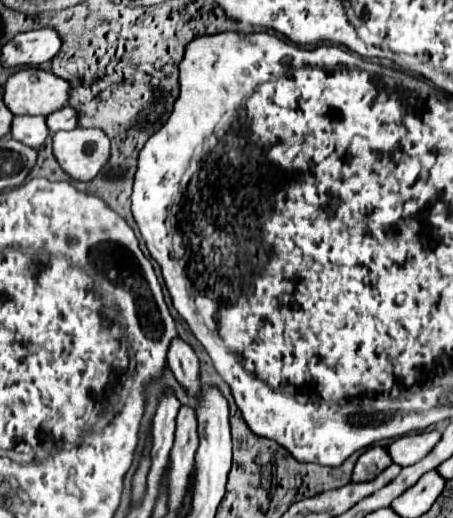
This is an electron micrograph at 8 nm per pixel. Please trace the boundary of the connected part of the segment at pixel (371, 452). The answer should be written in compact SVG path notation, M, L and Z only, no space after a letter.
M372 446L358 458L354 472L352 472L352 482L368 482L368 480L376 478L376 474L380 474L390 464L392 464L392 460L390 460L386 448Z

